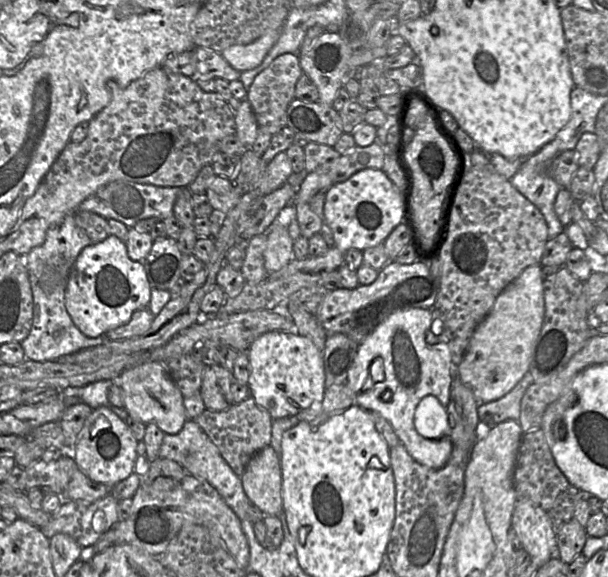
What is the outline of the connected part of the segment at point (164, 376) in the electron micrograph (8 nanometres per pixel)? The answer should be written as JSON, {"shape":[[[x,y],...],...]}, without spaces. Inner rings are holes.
{"shape":[[[144,362],[125,369],[114,384],[118,384],[123,392],[124,408],[129,416],[145,424],[154,423],[165,434],[178,433],[188,420],[184,396],[161,362]]]}

